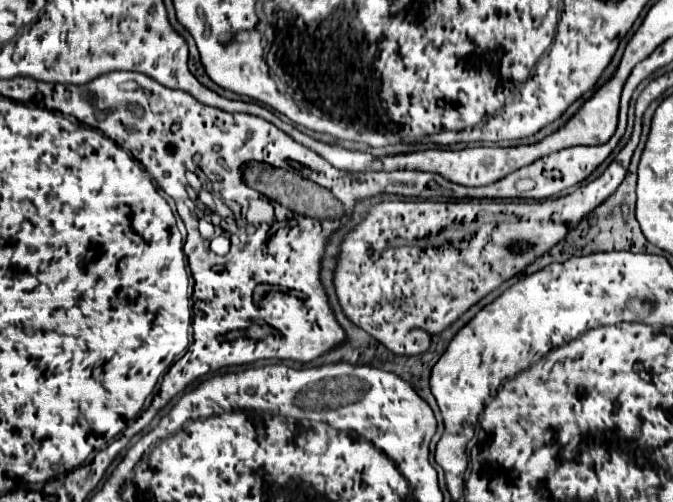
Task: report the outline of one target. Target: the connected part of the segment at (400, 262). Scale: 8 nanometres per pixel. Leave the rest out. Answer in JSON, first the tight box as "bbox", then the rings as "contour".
{"bbox":[334,142,638,354],"contour":[[[628,142],[618,156],[612,160],[612,164],[604,170],[602,176],[598,176],[596,180],[580,186],[576,192],[562,196],[562,198],[554,198],[554,200],[536,200],[536,202],[430,202],[430,200],[414,200],[414,202],[380,202],[376,204],[366,220],[362,224],[358,224],[354,228],[354,232],[350,232],[346,236],[346,240],[342,242],[342,254],[338,260],[338,270],[334,276],[334,284],[336,284],[336,294],[340,298],[340,304],[346,312],[346,316],[356,322],[360,328],[364,328],[368,334],[372,334],[378,342],[382,342],[384,346],[388,346],[388,350],[392,350],[394,354],[408,354],[408,332],[410,330],[426,330],[428,334],[440,334],[444,332],[448,326],[452,326],[464,312],[468,312],[470,306],[478,304],[484,296],[488,296],[492,290],[496,290],[502,282],[510,280],[512,276],[520,274],[526,266],[530,266],[532,262],[536,262],[538,258],[542,258],[552,246],[556,246],[560,240],[564,240],[590,212],[594,212],[608,196],[612,196],[616,192],[616,188],[622,184],[630,158],[636,150],[638,142]]]}

